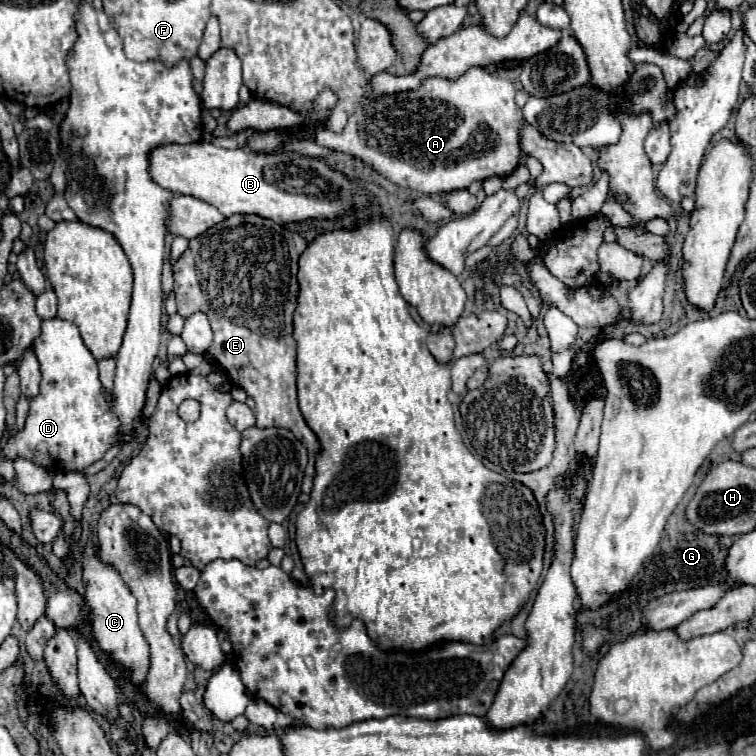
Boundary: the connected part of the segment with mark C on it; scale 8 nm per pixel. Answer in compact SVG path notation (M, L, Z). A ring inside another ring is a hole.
M88 544L82 552L82 582L86 590L86 602L92 610L92 628L94 638L98 640L100 648L112 654L124 668L132 672L132 682L142 684L146 680L146 672L150 668L150 650L136 618L136 598L128 584L122 580L118 570L112 564L102 562L100 550L94 544Z

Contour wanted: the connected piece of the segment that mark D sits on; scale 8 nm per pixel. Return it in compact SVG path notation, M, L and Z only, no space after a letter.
M42 320L42 334L32 346L42 372L40 392L30 400L24 430L8 436L2 454L8 460L28 458L50 472L82 470L100 460L118 436L120 420L112 410L114 396L100 384L96 358L84 346L72 322Z

